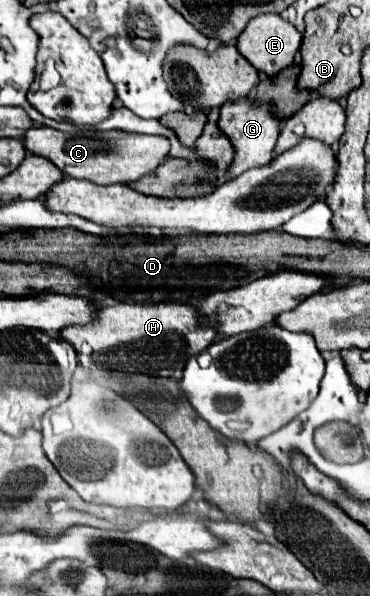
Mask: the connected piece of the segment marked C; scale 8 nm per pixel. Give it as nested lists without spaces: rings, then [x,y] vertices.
[[[34,127],[24,135],[24,147],[32,155],[52,161],[64,175],[74,179],[88,179],[96,185],[130,183],[142,175],[154,171],[168,155],[168,139],[152,135],[136,135],[122,131],[96,131],[92,127],[80,127],[72,133],[62,133],[50,127]]]

